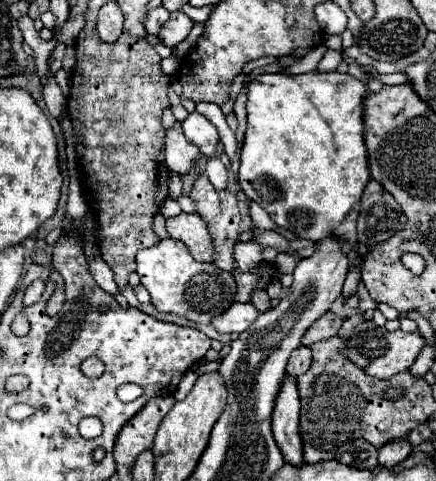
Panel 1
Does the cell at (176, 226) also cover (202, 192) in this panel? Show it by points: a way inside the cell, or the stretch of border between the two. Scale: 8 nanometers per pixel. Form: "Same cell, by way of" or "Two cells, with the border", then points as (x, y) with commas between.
Two cells, with the border (196, 212), (197, 215), (200, 216), (200, 218), (206, 223), (206, 228), (208, 229), (210, 240), (213, 242), (214, 245), (214, 251), (211, 262)

